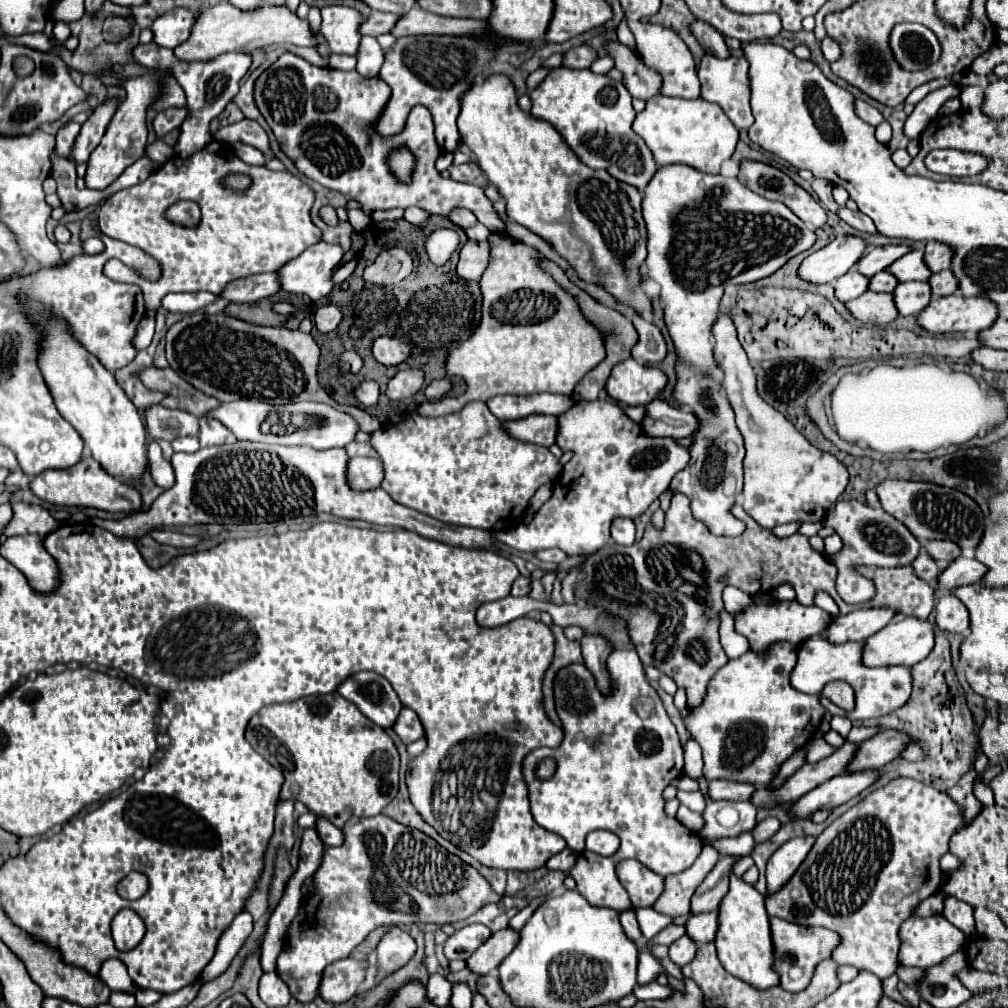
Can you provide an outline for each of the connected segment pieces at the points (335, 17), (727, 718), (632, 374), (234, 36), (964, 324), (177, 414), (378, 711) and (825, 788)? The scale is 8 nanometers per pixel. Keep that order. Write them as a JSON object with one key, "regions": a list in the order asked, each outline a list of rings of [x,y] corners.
{"regions":[[[[327,5],[321,9],[321,15],[321,33],[325,35],[331,53],[357,55],[361,41],[359,29],[365,23],[365,17],[345,5]]],[[[773,643],[763,653],[747,651],[739,659],[731,659],[723,665],[715,677],[709,681],[705,703],[693,709],[687,717],[683,717],[683,725],[689,731],[691,739],[699,743],[703,749],[703,773],[707,781],[713,779],[739,779],[741,783],[753,783],[755,787],[767,787],[775,777],[779,765],[787,761],[799,747],[803,747],[811,735],[815,735],[825,709],[820,703],[821,697],[826,697],[840,708],[851,711],[855,706],[855,695],[852,687],[844,681],[834,681],[827,684],[820,695],[805,695],[795,691],[789,685],[789,673],[793,671],[797,661],[795,645],[791,643]]],[[[627,359],[613,369],[607,381],[607,393],[619,403],[647,405],[663,393],[667,381],[669,379],[661,369]]],[[[221,3],[221,5],[215,5],[207,11],[203,11],[201,15],[197,15],[189,39],[185,43],[181,43],[179,47],[175,47],[173,51],[179,59],[189,59],[189,61],[201,59],[201,61],[205,61],[205,59],[211,59],[211,57],[217,57],[217,55],[229,53],[229,51],[235,51],[235,53],[257,51],[265,45],[317,47],[321,43],[323,43],[323,35],[313,33],[309,29],[309,21],[299,19],[293,11],[287,9],[287,5],[261,3],[257,9],[241,11],[231,3]]],[[[947,295],[935,297],[925,311],[921,311],[919,325],[931,333],[977,333],[989,329],[999,315],[997,303],[985,297]]],[[[151,405],[145,413],[145,425],[151,439],[173,441],[177,435],[197,435],[199,419],[187,411]]],[[[363,671],[349,677],[337,691],[345,699],[353,701],[373,723],[383,729],[393,727],[403,709],[391,683],[373,671]]],[[[867,769],[867,771],[853,771],[833,777],[823,785],[815,787],[813,791],[809,791],[807,795],[803,795],[801,799],[797,799],[797,803],[791,807],[791,815],[805,819],[813,811],[833,809],[837,805],[843,805],[855,795],[859,795],[863,789],[873,785],[879,779],[879,775],[881,773],[877,769]]]]}

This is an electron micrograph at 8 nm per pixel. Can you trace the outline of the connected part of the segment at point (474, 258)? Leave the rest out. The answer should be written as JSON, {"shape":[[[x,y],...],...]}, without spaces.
{"shape":[[[465,243],[459,251],[457,275],[463,279],[479,279],[489,263],[489,245],[487,243]]]}

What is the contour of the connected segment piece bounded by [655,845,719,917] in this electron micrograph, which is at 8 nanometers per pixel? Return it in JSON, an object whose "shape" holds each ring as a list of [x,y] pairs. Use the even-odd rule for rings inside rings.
{"shape":[[[703,847],[695,863],[677,875],[665,877],[665,891],[657,899],[655,909],[665,915],[685,915],[691,909],[691,897],[695,889],[703,883],[707,873],[713,869],[719,859],[719,853],[713,847]]]}

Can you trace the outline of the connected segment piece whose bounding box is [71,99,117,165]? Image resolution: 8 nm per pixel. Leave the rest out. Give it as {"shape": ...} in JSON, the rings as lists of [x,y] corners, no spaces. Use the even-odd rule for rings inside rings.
{"shape":[[[105,101],[103,105],[99,105],[93,115],[87,119],[87,123],[81,127],[77,139],[75,139],[75,145],[71,149],[71,159],[79,165],[79,163],[87,163],[89,161],[89,155],[93,153],[93,149],[99,145],[113,113],[117,109],[117,101]]]}

